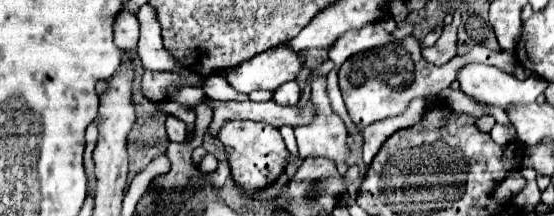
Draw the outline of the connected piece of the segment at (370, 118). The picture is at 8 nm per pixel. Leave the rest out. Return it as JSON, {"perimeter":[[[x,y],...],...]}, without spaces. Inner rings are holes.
{"perimeter":[[[411,34],[403,40],[389,42],[381,48],[371,48],[371,50],[359,52],[359,54],[351,56],[349,60],[345,60],[343,66],[339,68],[339,88],[343,92],[343,100],[345,100],[349,118],[353,120],[353,124],[359,130],[363,130],[365,126],[369,126],[377,120],[405,112],[407,104],[417,96],[431,96],[431,94],[435,94],[435,90],[449,88],[449,84],[457,76],[457,70],[469,62],[491,64],[507,74],[511,74],[517,68],[515,52],[489,50],[485,46],[475,46],[469,54],[455,56],[445,66],[435,66],[435,64],[429,64],[421,56],[421,46],[417,44],[417,38]]]}

